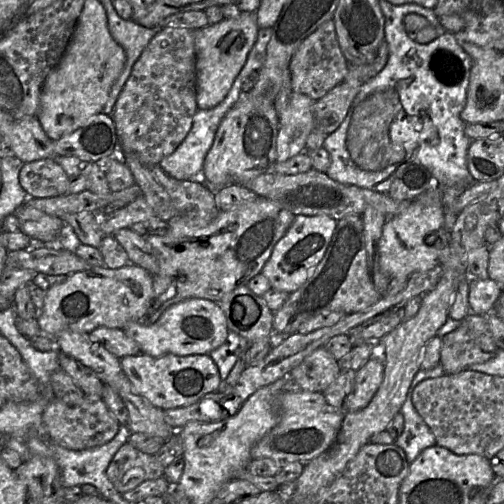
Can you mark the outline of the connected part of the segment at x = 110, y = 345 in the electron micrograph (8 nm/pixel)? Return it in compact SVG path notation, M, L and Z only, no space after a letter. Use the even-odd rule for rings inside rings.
M99 327L88 334L91 341L102 345L118 359L141 353L139 345L123 329Z

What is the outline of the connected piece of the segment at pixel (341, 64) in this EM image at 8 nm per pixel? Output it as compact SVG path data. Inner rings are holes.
M327 21L304 39L294 52L289 63L292 91L316 101L344 81L348 66L337 40L334 22Z

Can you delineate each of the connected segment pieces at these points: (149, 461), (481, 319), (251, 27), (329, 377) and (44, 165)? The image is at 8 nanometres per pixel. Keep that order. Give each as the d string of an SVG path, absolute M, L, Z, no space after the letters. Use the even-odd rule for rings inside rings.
M126 442L111 459L107 476L115 489L120 494L124 494L144 481L162 477L164 469L156 460L155 455L141 452Z
M469 313L460 326L441 337L439 364L448 375L493 358L498 347L489 329L487 315Z
M241 12L234 19L224 19L219 23L194 30L198 109L211 109L226 97L256 42L258 32L259 27L253 12Z
M319 347L290 371L293 388L310 392L323 392L340 373L338 361Z
M56 158L39 159L24 163L19 182L22 188L34 198L65 195L70 177Z

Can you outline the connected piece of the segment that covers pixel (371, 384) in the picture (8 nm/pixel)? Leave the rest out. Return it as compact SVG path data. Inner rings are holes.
M378 356L371 357L367 363L356 371L355 388L346 404L346 412L364 409L371 402L383 381L384 363Z

